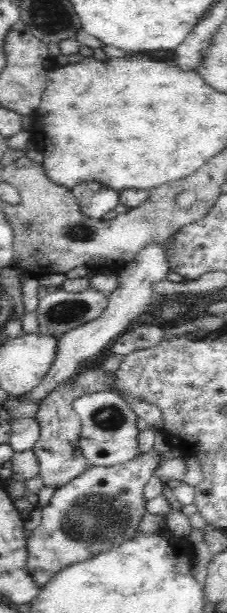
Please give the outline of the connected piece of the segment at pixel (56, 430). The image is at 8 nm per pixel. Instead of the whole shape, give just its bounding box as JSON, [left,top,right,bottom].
[34,358,161,487]

